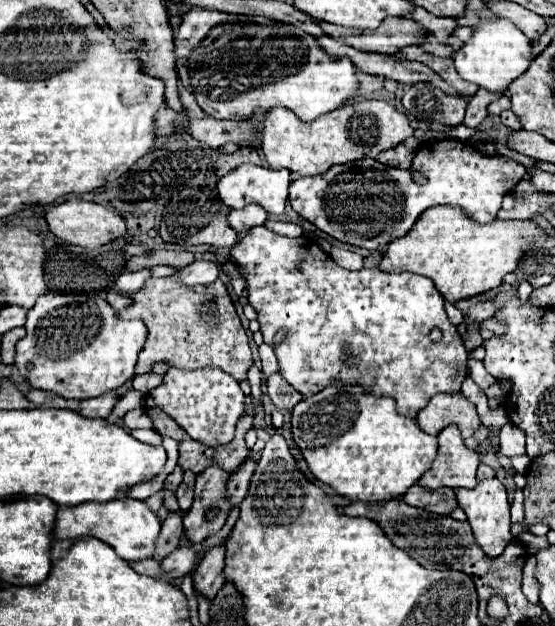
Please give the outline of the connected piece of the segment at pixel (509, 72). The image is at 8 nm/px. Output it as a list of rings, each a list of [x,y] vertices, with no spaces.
[[[492,17],[482,19],[474,31],[472,37],[452,55],[456,71],[470,83],[476,83],[478,87],[484,87],[488,91],[502,91],[520,77],[532,61],[530,53],[530,39],[506,17]]]

